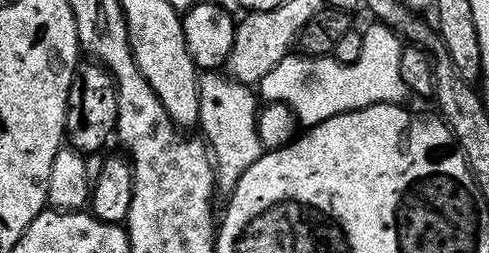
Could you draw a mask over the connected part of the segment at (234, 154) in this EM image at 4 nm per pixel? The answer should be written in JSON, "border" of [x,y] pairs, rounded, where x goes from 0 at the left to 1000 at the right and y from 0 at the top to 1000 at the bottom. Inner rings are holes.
{"border":[[[423,285],[409,304],[403,490],[413,506],[413,534],[434,605],[442,747],[450,763],[472,763],[485,711],[540,605],[542,581],[530,538],[528,439],[528,383],[503,328],[483,324],[444,285]]]}

